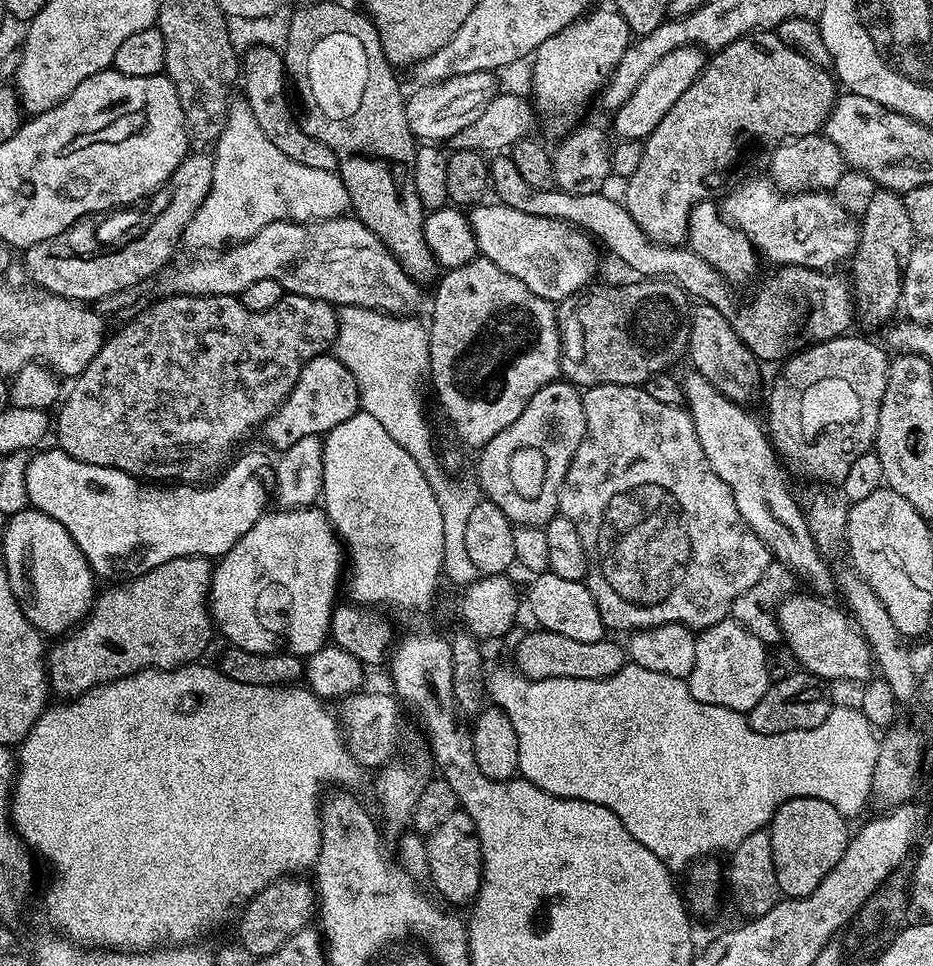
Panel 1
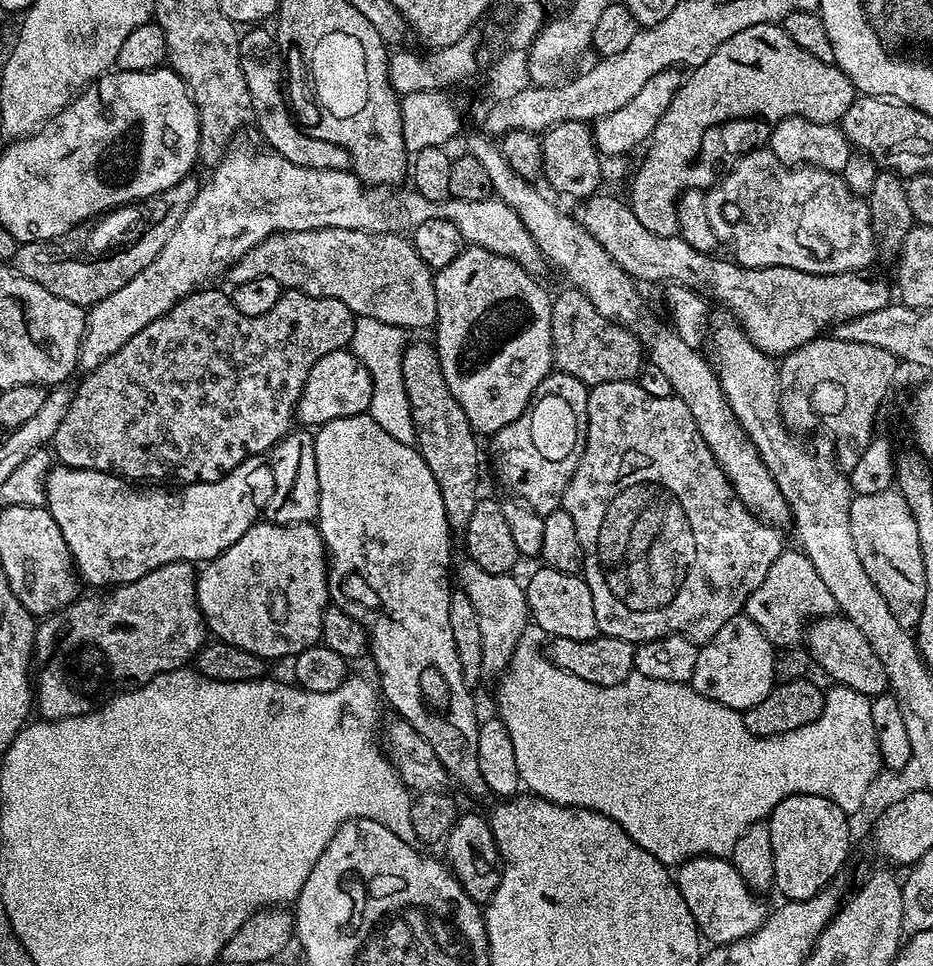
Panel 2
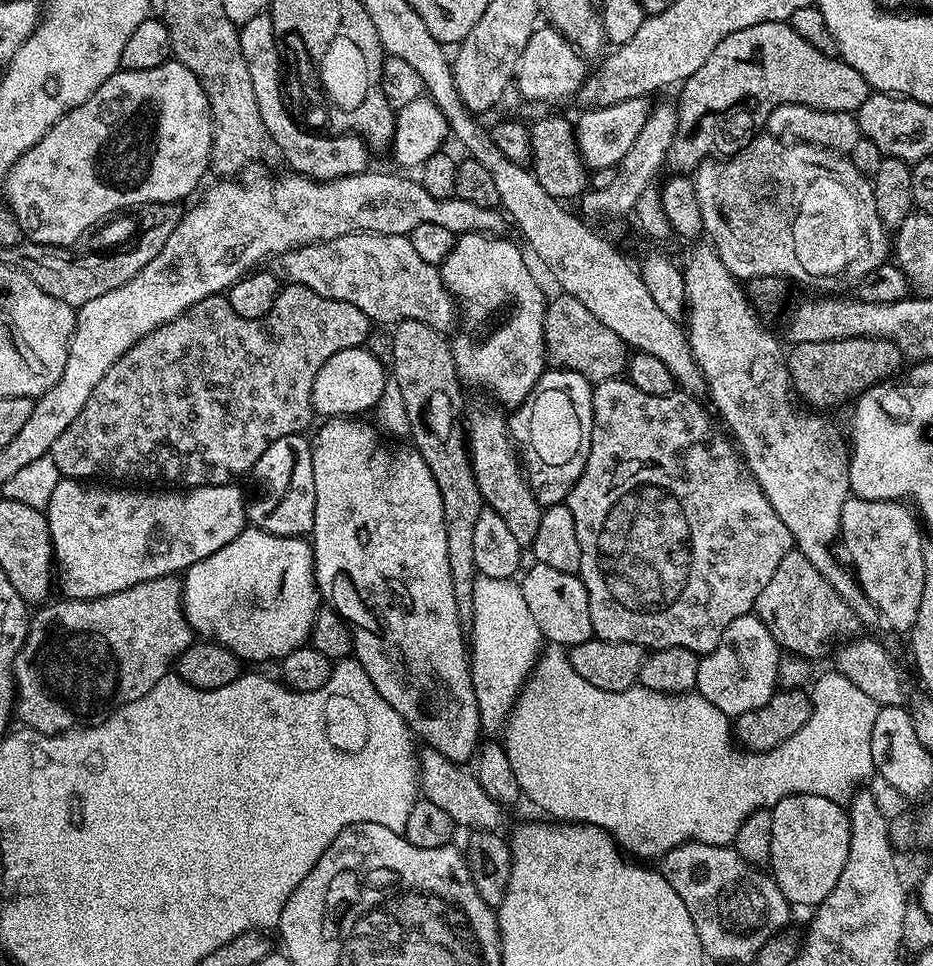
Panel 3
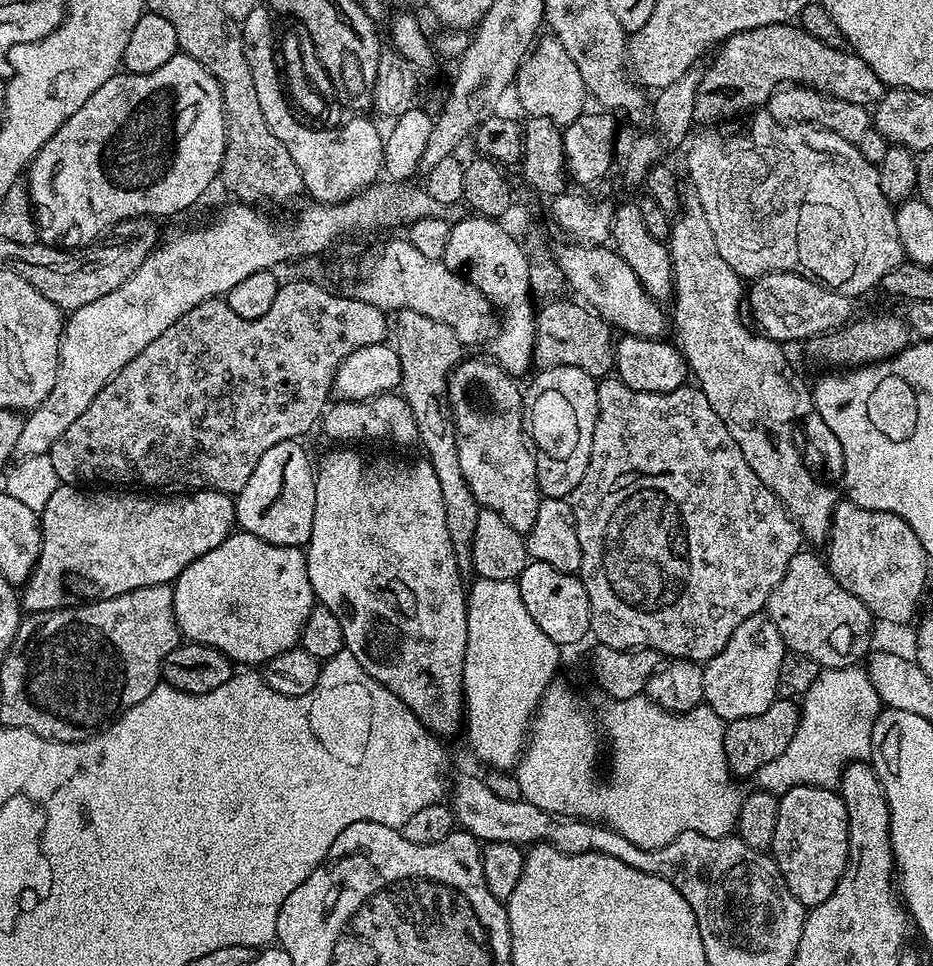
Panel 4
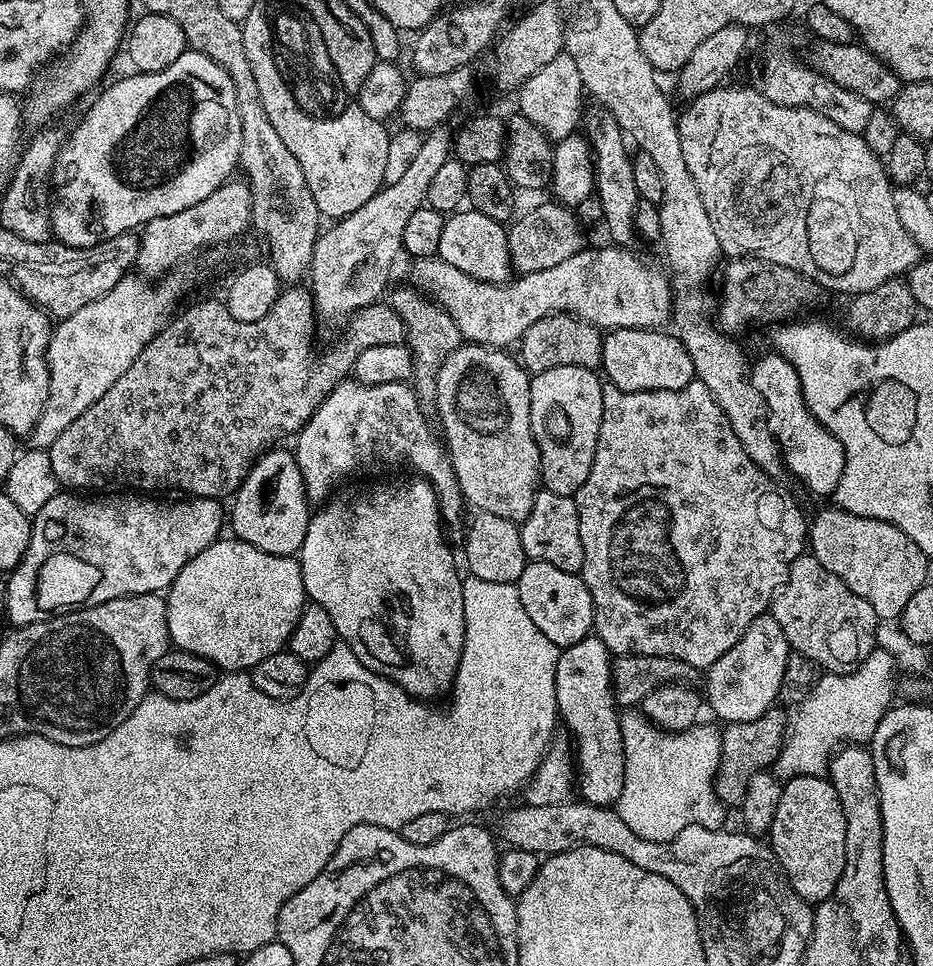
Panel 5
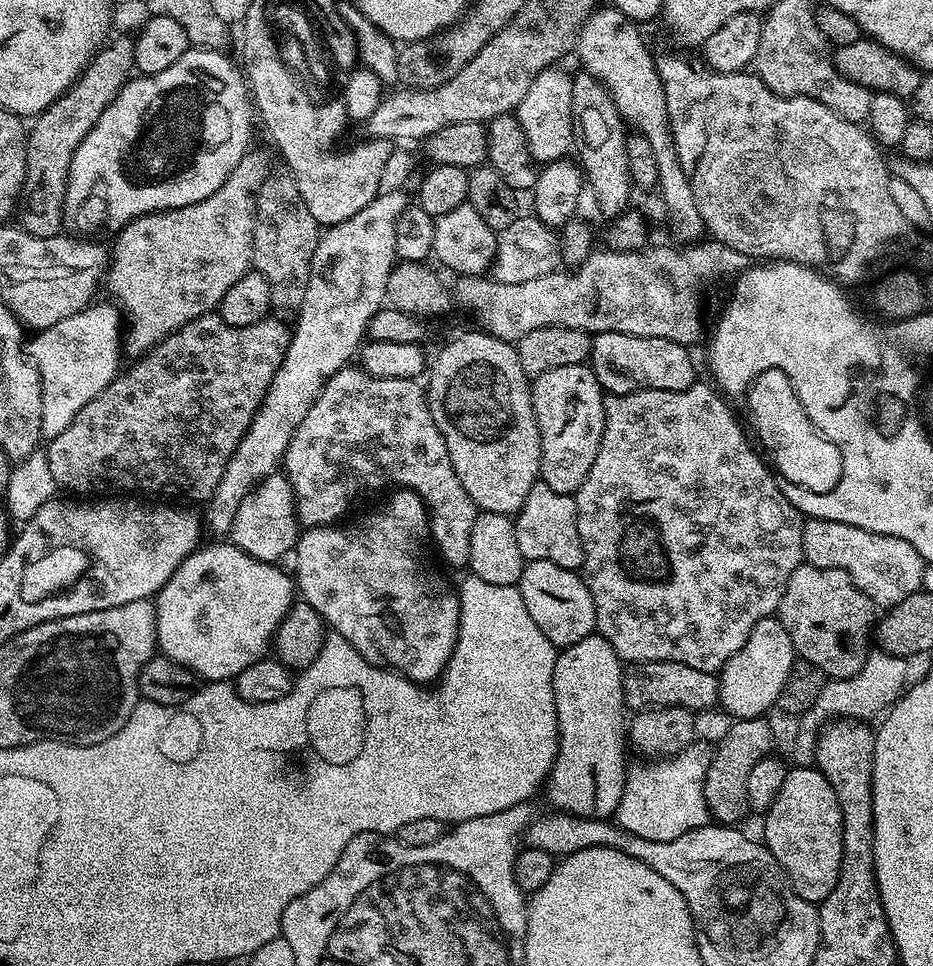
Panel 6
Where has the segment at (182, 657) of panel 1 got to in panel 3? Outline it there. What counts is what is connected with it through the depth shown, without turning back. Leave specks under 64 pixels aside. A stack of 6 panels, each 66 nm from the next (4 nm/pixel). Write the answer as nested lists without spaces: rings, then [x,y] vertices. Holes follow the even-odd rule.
[[[175,575],[138,582],[130,590],[93,600],[59,599],[31,613],[24,645],[12,667],[16,680],[14,712],[21,720],[19,723],[47,736],[103,724],[105,716],[142,698],[163,676],[169,675],[177,658],[194,642],[192,627],[184,613],[184,585]]]

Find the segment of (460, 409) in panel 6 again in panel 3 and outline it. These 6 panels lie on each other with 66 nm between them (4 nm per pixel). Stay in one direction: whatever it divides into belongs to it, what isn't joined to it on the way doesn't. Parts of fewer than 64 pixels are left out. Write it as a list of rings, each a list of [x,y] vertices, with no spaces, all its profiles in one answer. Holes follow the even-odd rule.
[[[495,403],[492,404],[476,404],[473,408],[471,405],[466,412],[468,455],[472,457],[474,478],[485,505],[506,521],[506,527],[514,533],[520,545],[530,546],[534,534],[538,534],[538,522],[542,522],[544,508],[536,501],[528,485],[518,449],[508,431],[509,417]]]

